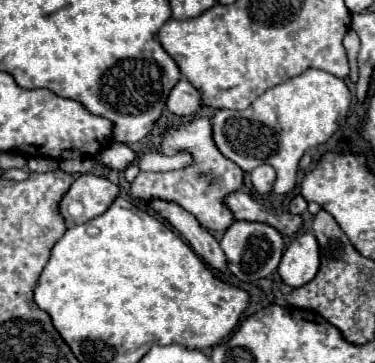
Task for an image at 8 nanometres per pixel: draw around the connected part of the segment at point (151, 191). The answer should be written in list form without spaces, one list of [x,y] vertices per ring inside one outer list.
[[[194,116],[190,122],[176,122],[170,124],[160,140],[160,148],[164,154],[174,156],[180,152],[186,152],[192,156],[192,164],[182,170],[172,172],[140,172],[134,182],[130,184],[130,194],[134,198],[150,202],[152,198],[174,202],[182,210],[190,212],[202,228],[208,232],[226,232],[234,224],[232,212],[228,212],[228,206],[224,204],[224,196],[232,194],[242,186],[244,172],[238,164],[228,160],[214,144],[212,140],[212,122],[208,116]]]

